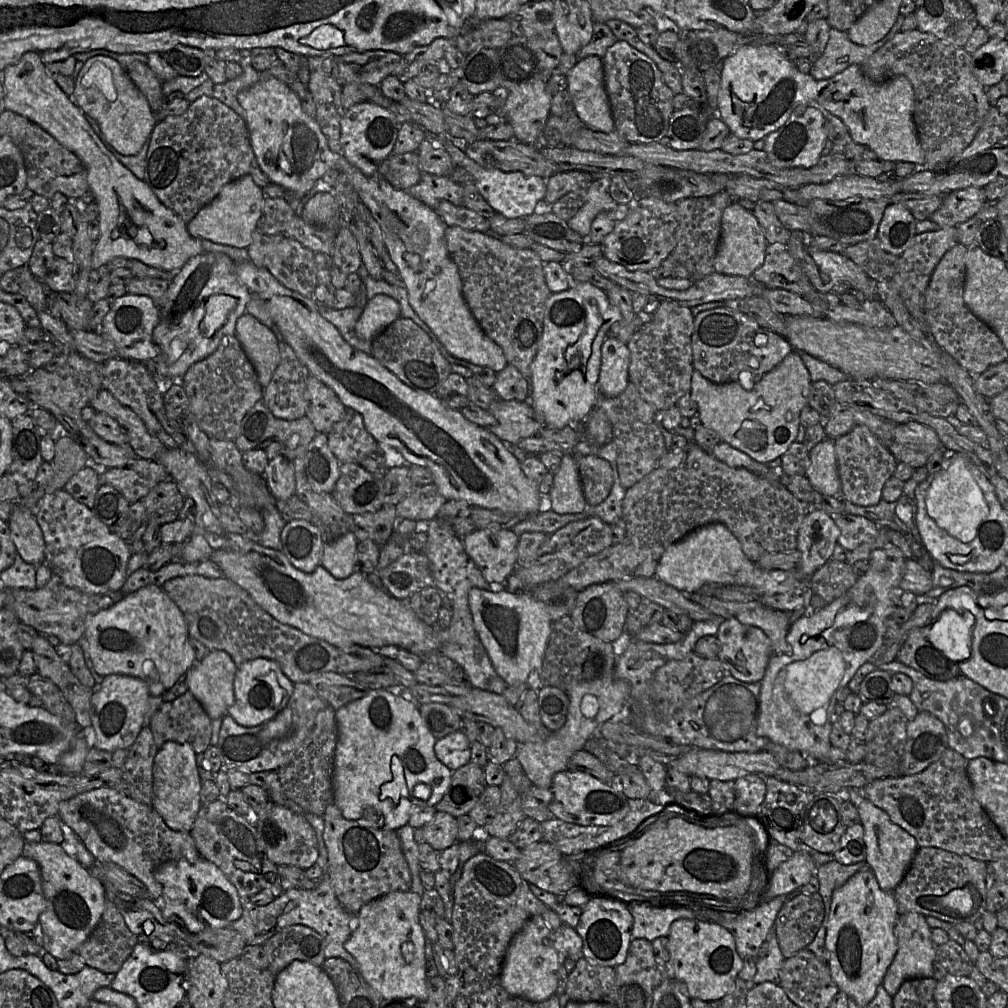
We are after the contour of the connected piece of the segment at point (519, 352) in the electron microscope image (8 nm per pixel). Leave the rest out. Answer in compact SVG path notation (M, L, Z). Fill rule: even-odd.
M447 226L445 241L449 256L458 267L463 297L480 328L502 348L507 362L526 379L531 379L531 363L537 354L546 302L551 295L543 272L544 262L531 249L513 248L485 233L464 230L458 226Z

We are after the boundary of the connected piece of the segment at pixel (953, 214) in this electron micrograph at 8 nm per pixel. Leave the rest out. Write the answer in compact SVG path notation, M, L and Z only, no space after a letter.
M970 186L946 194L941 206L929 217L940 227L953 227L972 218L987 201L984 188Z

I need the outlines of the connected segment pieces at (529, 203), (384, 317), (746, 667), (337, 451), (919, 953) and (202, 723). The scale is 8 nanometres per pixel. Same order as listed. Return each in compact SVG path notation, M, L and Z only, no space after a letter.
M447 135L427 137L439 142L449 153L453 163L456 166L465 168L469 172L479 193L495 210L495 213L500 213L507 218L527 218L541 208L546 190L545 179L539 176L527 175L519 171L504 172L498 169L484 168L470 159L465 154L461 144Z
M378 294L368 300L355 325L358 338L373 341L400 318L400 305L393 298Z
M729 617L721 620L716 637L720 643L717 659L729 675L748 683L762 681L772 655L771 641L762 629L743 624L736 617Z
M347 409L343 420L326 435L329 448L340 463L359 464L368 455L380 452L377 441L365 428L362 415L352 409Z
M908 912L898 916L895 927L897 953L881 983L889 995L894 996L902 983L908 979L933 977L933 962L937 946L931 939L931 930L926 916L920 913Z
M190 692L161 704L149 728L158 749L167 741L189 744L198 754L210 747L212 720Z

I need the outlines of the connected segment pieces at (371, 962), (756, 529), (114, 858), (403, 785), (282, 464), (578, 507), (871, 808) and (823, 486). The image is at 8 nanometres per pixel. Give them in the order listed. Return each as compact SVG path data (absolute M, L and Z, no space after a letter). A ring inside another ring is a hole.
M390 892L366 903L356 915L356 928L344 944L357 960L365 980L383 998L428 998L426 936L419 922L420 894Z
M690 442L683 449L668 451L652 472L626 490L622 518L626 523L627 533L622 543L611 545L571 569L559 580L543 585L557 585L581 591L596 583L616 582L634 577L654 577L659 560L668 547L681 541L694 530L711 523L726 525L740 541L746 556L756 562L767 554L797 549L799 527L811 509L811 504L795 497L780 482L771 481L745 468L730 467L704 451L695 442Z
M109 787L96 788L62 801L58 817L65 826L73 830L93 855L96 863L111 862L120 866L145 886L152 900L161 897L161 885L154 877L154 872L159 866L172 860L185 859L189 863L196 863L200 859L194 839L189 832L179 832L169 828L153 806L139 803Z
M372 689L364 697L336 710L338 740L335 748L332 786L333 804L347 820L386 830L408 824L416 807L435 807L448 790L453 772L435 755L433 736L423 720L418 705L400 692Z
M283 455L269 460L262 477L277 500L287 500L295 495L295 470Z
M563 454L554 483L546 497L546 507L558 514L583 512L587 502L583 493L577 460L572 454Z
M850 788L849 800L855 805L860 816L860 824L864 829L866 846L865 862L874 873L880 887L893 892L903 879L919 846L916 839L903 828L893 823L886 812L872 804L862 793L861 789Z
M827 438L809 451L810 464L805 474L813 488L826 496L837 496L841 489L834 441Z

